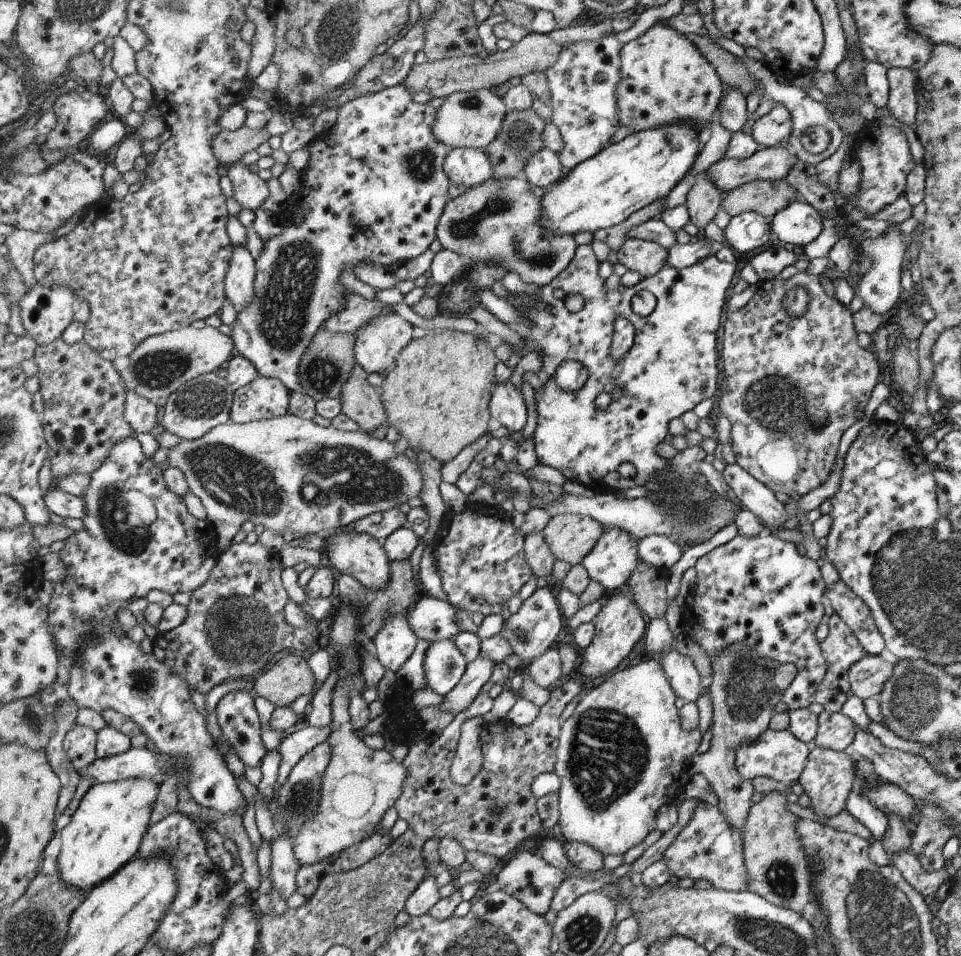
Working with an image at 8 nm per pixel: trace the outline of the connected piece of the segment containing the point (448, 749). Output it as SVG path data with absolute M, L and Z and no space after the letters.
M577 674L563 679L551 691L551 698L540 709L540 714L528 726L517 727L508 720L485 724L480 731L483 763L480 772L467 785L454 784L450 770L457 751L462 723L482 715L490 708L493 699L484 688L472 704L460 711L430 745L425 742L412 746L402 763L407 775L402 794L395 802L399 818L404 818L409 828L425 840L445 837L455 838L466 851L480 851L506 858L524 840L544 832L537 800L531 790L534 779L542 773L552 773L557 759L561 725L560 714L566 705L584 692L585 684Z

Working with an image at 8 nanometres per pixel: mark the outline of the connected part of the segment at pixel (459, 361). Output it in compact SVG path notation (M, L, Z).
M434 330L427 331L422 338L412 339L387 371L385 382L379 389L388 426L397 428L412 450L429 452L442 464L450 462L462 448L488 433L488 400L493 396L494 368L498 362L494 352L474 333Z

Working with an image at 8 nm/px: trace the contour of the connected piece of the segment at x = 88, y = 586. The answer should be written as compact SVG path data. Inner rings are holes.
M130 437L118 443L113 448L109 458L106 459L106 462L91 476L91 487L82 497L86 501L87 506L87 515L83 518L85 527L80 532L74 532L65 542L65 547L60 552L60 556L64 562L62 566L63 570L61 571L61 579L58 584L54 584L55 593L49 604L51 613L50 624L55 640L57 641L61 660L70 666L74 666L74 663L81 662L81 649L89 642L88 639L92 639L95 635L110 635L113 631L119 630L118 614L120 614L120 610L129 608L136 599L146 598L154 590L169 592L171 595L178 594L178 592L187 592L190 594L209 579L213 568L217 566L216 556L218 556L218 550L216 550L216 546L210 546L210 536L206 532L207 521L196 519L191 515L186 509L183 498L178 496L173 490L170 490L165 477L164 470L166 466L166 463L158 465L154 462L153 458L146 456L146 452L142 450L142 446L140 445L140 440L137 437Z

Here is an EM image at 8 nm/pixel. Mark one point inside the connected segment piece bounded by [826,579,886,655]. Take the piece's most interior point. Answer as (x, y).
(850, 607)

